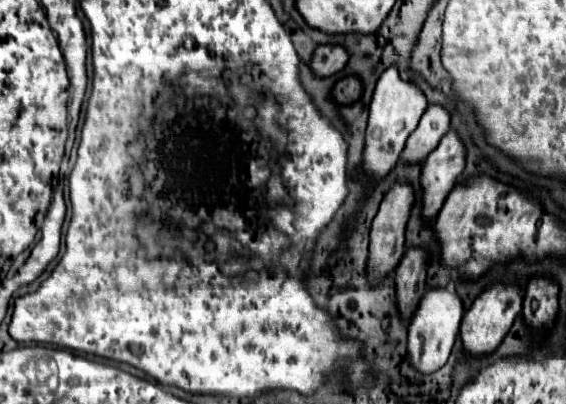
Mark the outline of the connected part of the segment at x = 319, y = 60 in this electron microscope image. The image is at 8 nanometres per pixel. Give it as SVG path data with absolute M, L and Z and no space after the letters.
M319 45L313 53L311 69L319 77L329 77L333 73L343 71L347 61L349 61L349 55L341 45Z

